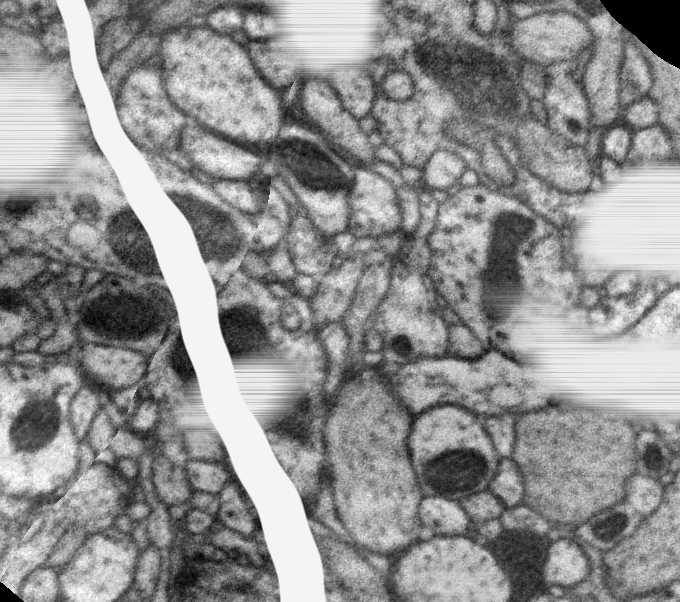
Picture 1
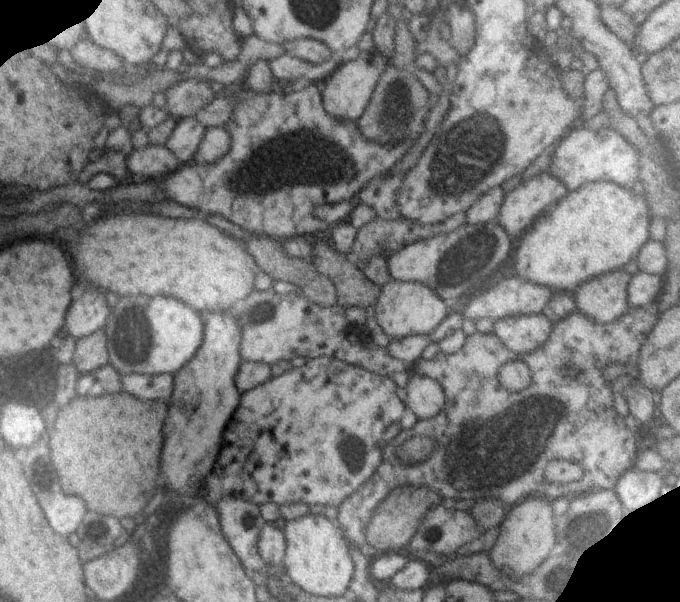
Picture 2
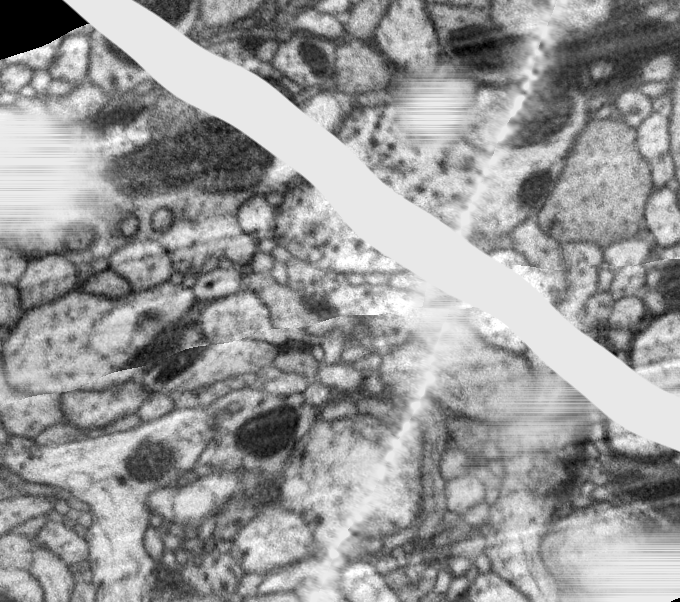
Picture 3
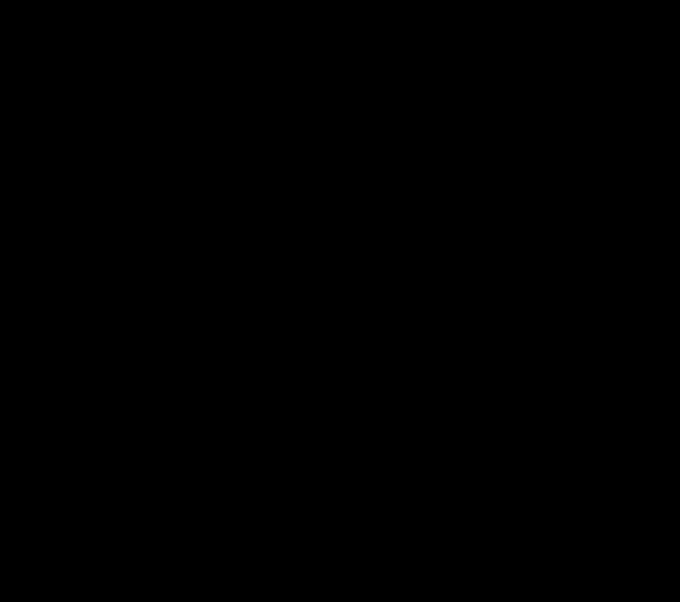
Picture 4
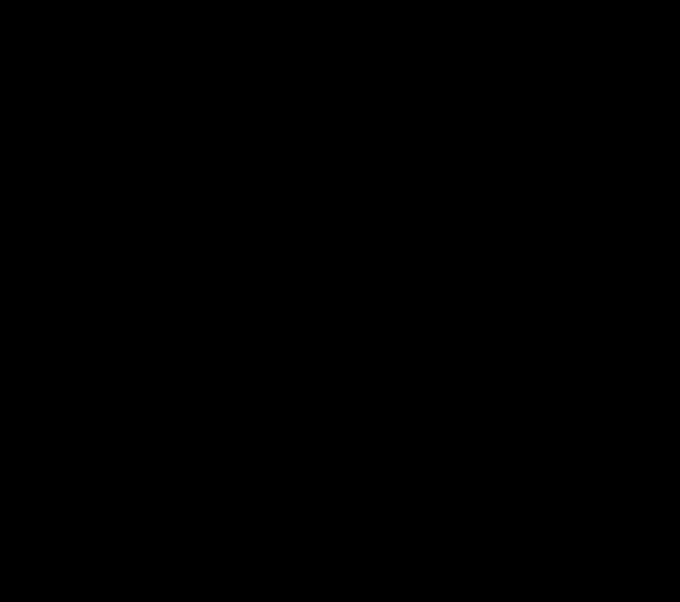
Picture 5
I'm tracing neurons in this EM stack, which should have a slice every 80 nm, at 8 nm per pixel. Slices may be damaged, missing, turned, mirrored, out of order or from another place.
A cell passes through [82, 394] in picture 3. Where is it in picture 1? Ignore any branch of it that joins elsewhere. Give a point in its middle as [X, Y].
[215, 154]

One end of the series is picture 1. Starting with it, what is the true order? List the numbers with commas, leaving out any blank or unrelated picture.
1, 2, 3

